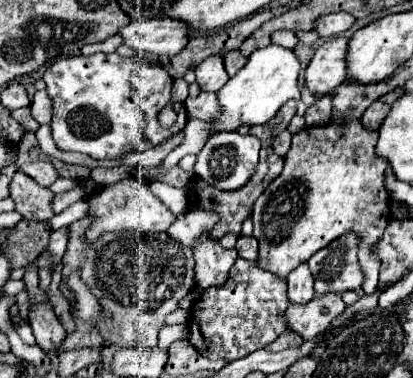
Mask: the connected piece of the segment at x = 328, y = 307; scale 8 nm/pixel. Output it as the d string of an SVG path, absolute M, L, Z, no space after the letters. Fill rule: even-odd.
M329 293L329 295L317 295L313 301L309 301L303 307L289 305L285 311L287 329L297 333L301 339L313 339L321 331L329 327L329 323L335 321L337 315L341 315L345 309L345 303L341 301L341 295Z

